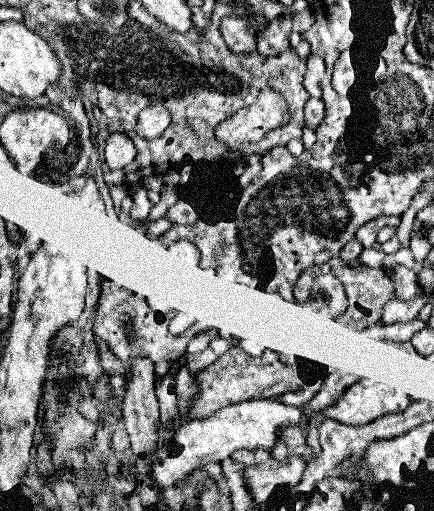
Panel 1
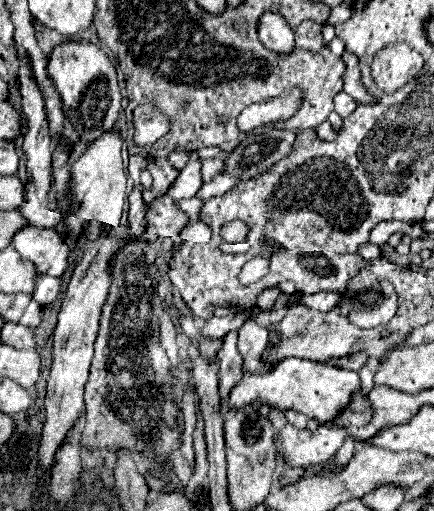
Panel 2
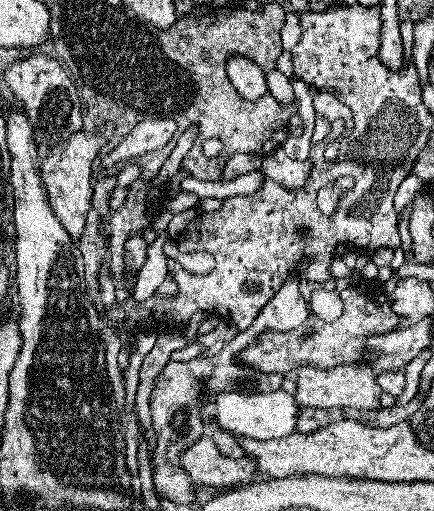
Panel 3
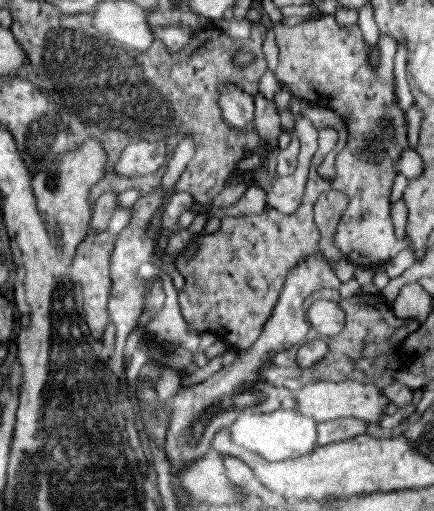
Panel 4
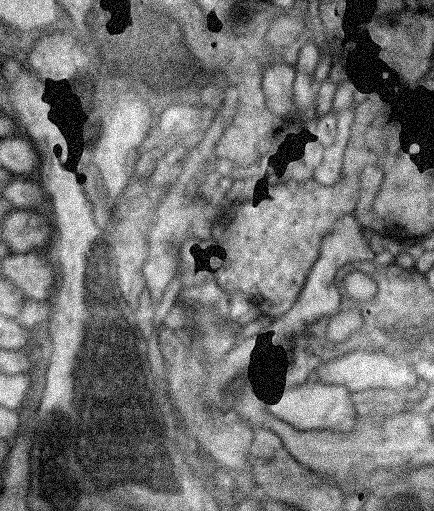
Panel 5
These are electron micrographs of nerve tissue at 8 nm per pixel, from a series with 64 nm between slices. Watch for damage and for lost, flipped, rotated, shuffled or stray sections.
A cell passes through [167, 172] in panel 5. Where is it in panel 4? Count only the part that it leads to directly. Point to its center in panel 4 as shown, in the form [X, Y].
[121, 219]

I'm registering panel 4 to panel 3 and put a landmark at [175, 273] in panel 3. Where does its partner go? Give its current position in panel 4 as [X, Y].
[174, 298]

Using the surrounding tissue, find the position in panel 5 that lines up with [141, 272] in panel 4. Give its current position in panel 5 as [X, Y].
[176, 237]

